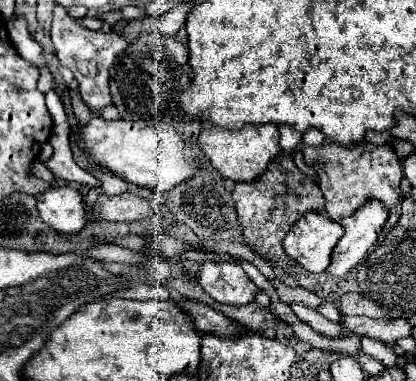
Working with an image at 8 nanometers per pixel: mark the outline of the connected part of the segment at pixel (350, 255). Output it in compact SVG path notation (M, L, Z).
M371 200L353 216L341 220L341 224L345 226L345 234L331 254L331 264L327 272L335 278L345 278L365 258L367 250L377 242L377 236L383 230L387 216L389 210L383 208L383 204Z

